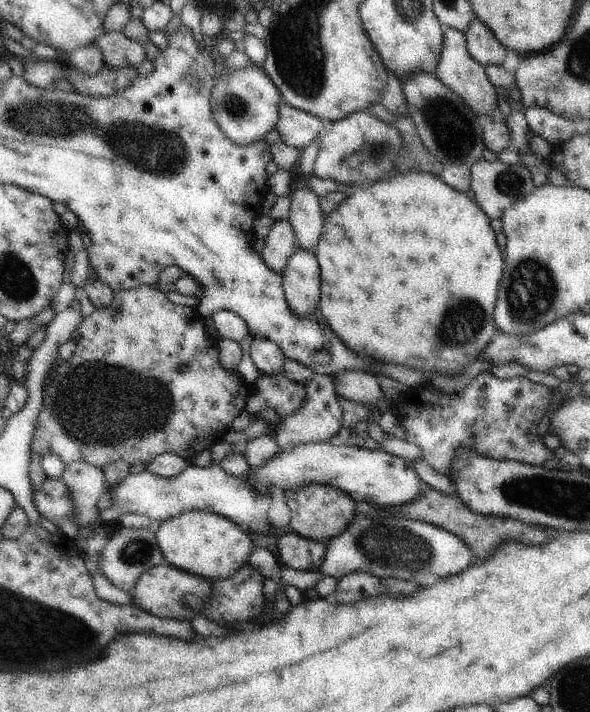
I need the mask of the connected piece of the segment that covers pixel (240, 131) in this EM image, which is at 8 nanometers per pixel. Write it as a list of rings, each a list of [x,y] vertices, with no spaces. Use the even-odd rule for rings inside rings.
[[[258,65],[226,71],[216,78],[211,92],[210,106],[214,120],[234,144],[248,146],[265,140],[266,134],[276,128],[281,94],[270,77]]]

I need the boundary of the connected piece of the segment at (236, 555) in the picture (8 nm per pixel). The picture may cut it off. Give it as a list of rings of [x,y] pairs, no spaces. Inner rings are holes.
[[[201,510],[186,511],[162,521],[155,537],[166,563],[210,581],[234,576],[254,551],[246,529],[225,516]]]

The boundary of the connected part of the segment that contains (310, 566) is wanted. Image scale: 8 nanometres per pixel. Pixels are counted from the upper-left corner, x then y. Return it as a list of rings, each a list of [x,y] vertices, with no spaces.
[[[288,530],[277,538],[280,566],[295,571],[313,572],[323,566],[327,553],[327,544],[311,541]]]

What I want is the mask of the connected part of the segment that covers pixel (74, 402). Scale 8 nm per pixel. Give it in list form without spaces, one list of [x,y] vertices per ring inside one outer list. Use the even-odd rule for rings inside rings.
[[[142,285],[137,289],[115,292],[115,297],[109,307],[96,309],[87,318],[83,318],[78,332],[81,334],[77,341],[73,357],[68,362],[60,362],[54,370],[48,388],[44,390],[44,398],[40,414],[37,418],[36,432],[32,443],[32,453],[38,452],[44,455],[54,453],[60,456],[65,466],[77,460],[85,460],[97,467],[104,467],[105,464],[117,460],[125,460],[127,463],[134,462],[149,463],[160,453],[174,453],[180,458],[187,460],[190,464],[196,455],[205,451],[206,448],[222,442],[224,436],[232,429],[232,422],[236,416],[247,413],[251,399],[250,387],[240,377],[240,373],[234,369],[227,369],[222,366],[220,360],[219,339],[212,339],[206,332],[205,319],[195,307],[183,307],[172,304],[164,293],[157,286]]]

